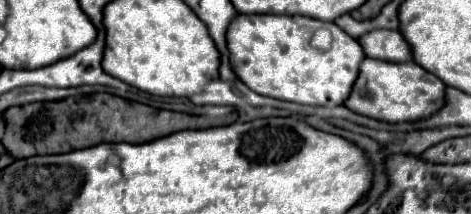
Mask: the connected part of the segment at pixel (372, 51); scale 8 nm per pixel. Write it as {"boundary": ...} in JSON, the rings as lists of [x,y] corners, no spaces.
{"boundary":[[[375,30],[359,38],[369,58],[385,62],[413,62],[409,42],[397,30]]]}

